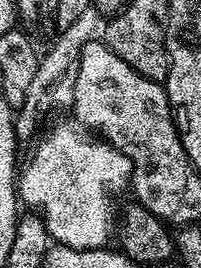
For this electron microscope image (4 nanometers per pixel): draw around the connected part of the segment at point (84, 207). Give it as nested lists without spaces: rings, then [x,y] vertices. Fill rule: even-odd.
[[[70,121],[55,126],[43,139],[38,139],[39,147],[31,154],[27,163],[22,163],[17,174],[17,198],[28,207],[28,211],[34,212],[43,219],[45,228],[51,233],[52,239],[60,246],[77,248],[78,250],[102,250],[112,241],[113,231],[117,226],[117,206],[111,199],[111,190],[127,190],[131,181],[131,161],[127,159],[117,148],[103,141],[102,138]],[[79,184],[79,214],[71,218],[69,204],[71,204],[71,188]]]

